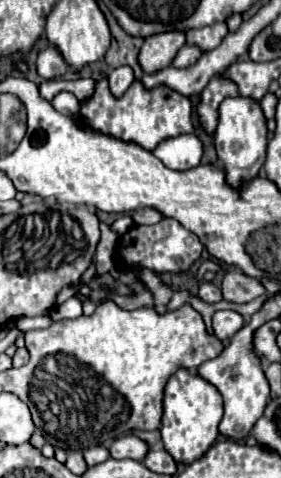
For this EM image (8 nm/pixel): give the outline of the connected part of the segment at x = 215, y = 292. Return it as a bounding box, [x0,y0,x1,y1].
[198,281,222,303]

